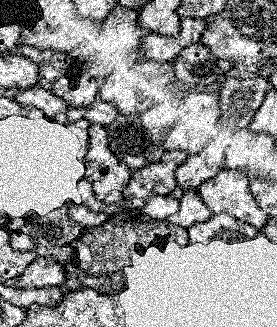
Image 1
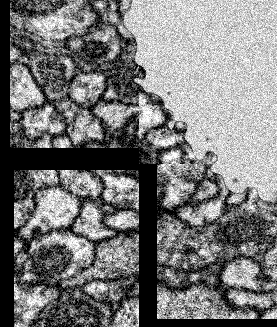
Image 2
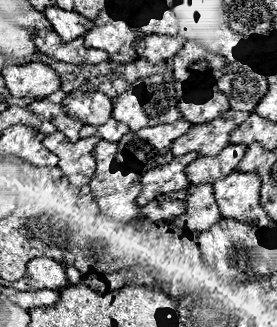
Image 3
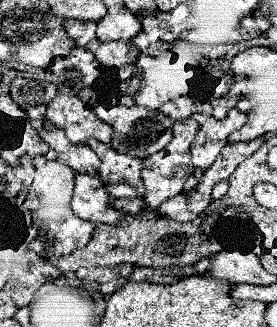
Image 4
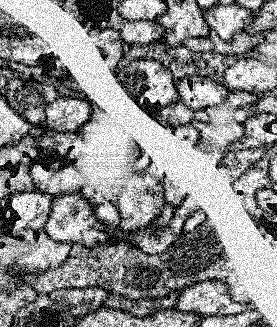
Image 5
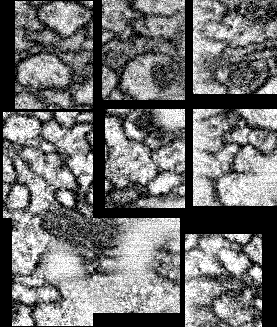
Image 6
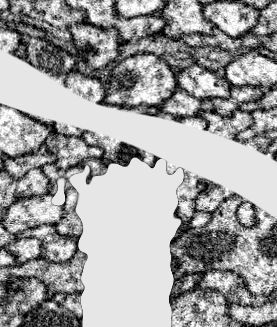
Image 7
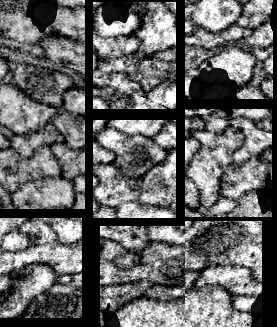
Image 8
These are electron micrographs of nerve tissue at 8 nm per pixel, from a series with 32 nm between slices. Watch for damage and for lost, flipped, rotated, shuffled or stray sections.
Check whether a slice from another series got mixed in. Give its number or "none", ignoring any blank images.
none

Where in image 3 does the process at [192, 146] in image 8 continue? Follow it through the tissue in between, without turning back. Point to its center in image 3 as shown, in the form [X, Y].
[116, 188]

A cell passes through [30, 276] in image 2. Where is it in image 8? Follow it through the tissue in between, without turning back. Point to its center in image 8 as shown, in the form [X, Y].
[69, 232]

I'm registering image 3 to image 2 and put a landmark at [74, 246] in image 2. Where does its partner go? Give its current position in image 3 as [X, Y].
[218, 239]

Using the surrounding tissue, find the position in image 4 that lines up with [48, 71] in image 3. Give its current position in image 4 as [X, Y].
[248, 54]

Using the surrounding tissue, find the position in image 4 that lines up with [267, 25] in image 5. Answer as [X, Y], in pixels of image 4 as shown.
[276, 12]

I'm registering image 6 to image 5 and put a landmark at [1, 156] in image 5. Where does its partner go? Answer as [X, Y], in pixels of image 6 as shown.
[267, 138]

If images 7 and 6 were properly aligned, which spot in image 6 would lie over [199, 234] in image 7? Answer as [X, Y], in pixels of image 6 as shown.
[70, 215]

